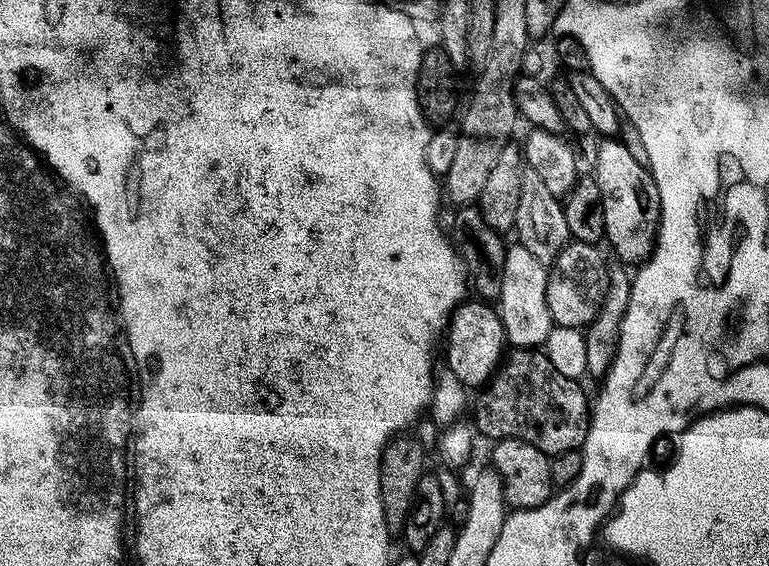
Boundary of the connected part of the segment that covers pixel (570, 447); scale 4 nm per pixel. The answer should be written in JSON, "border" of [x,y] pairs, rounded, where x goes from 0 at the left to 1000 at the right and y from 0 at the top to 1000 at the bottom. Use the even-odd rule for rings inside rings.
{"border":[[[667,613],[623,694],[618,761],[625,772],[636,770],[640,781],[689,781],[689,788],[700,788],[715,809],[758,793],[767,740],[767,700],[759,694],[757,680],[754,671],[743,671],[720,654],[720,640],[701,613]]]}

